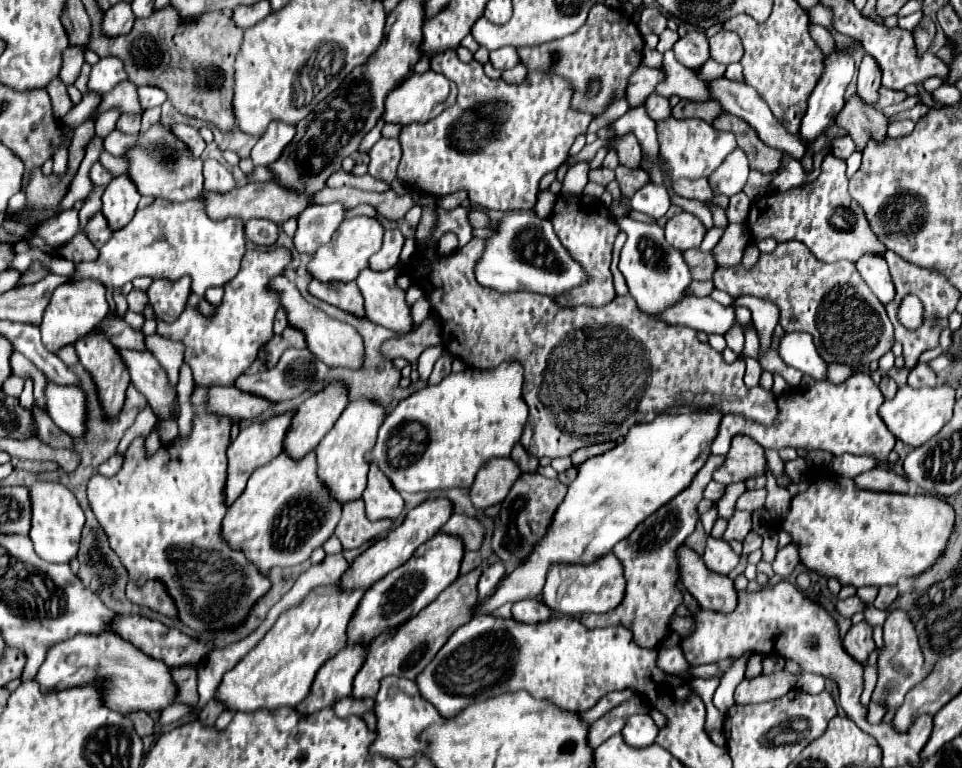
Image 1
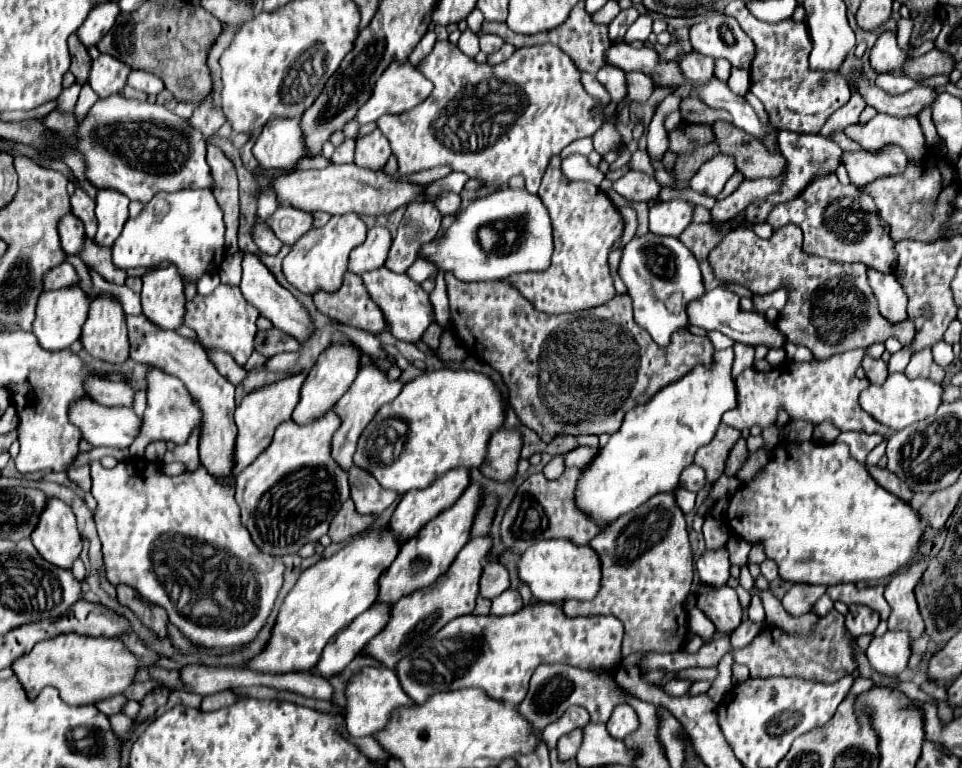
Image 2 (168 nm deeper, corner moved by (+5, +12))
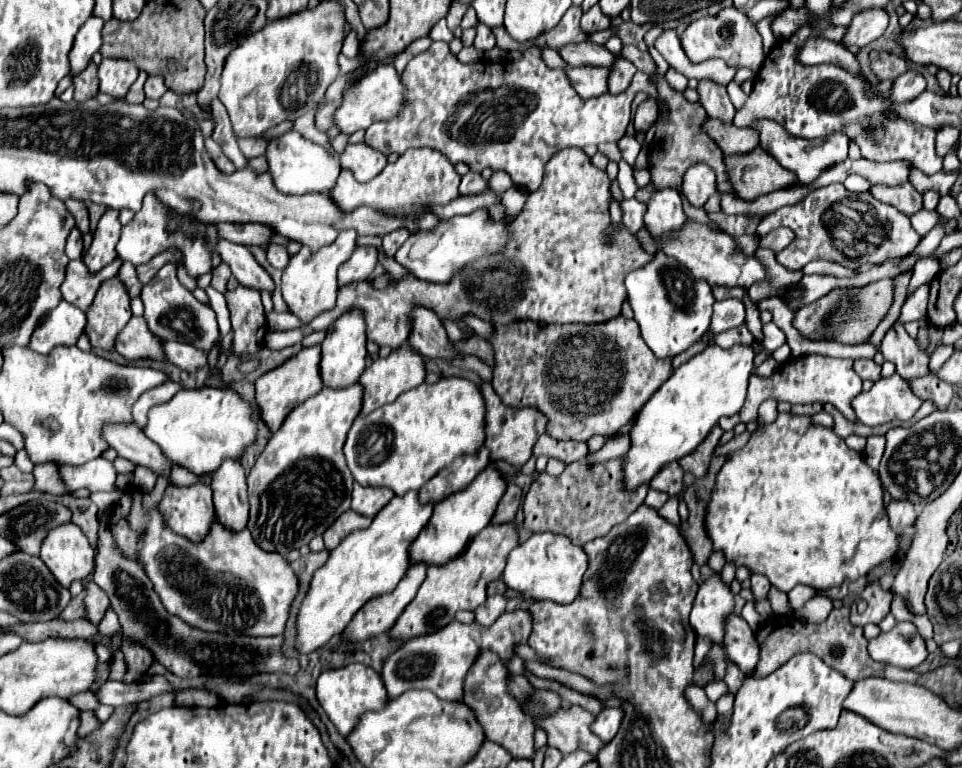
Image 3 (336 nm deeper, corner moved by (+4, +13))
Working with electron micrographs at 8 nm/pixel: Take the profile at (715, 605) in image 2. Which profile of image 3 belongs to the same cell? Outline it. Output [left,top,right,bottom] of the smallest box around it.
[724,614,758,674]

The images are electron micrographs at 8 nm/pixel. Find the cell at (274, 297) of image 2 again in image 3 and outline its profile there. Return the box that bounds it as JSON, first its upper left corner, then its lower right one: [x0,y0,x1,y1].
[218,240,274,294]

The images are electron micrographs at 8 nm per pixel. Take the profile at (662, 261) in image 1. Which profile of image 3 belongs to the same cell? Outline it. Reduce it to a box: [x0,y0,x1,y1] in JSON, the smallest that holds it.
[626,250,714,358]

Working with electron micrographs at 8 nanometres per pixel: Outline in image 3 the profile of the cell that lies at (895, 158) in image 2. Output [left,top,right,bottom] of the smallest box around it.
[870,182,922,216]

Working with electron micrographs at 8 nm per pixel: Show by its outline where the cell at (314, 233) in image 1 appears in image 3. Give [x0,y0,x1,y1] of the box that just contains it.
[218,224,276,244]

